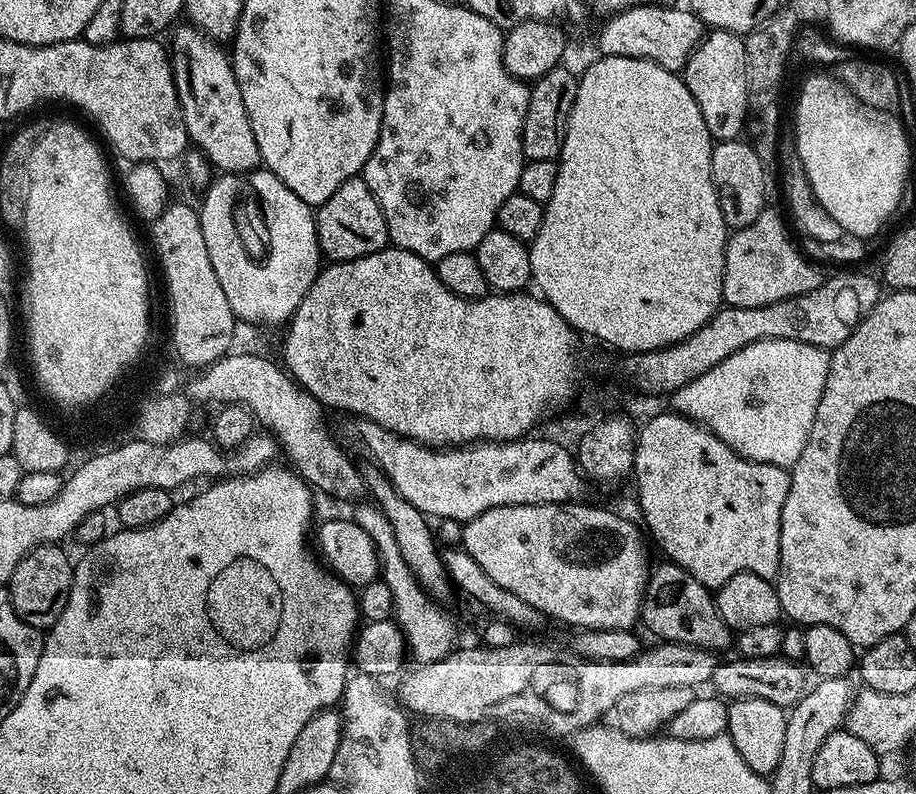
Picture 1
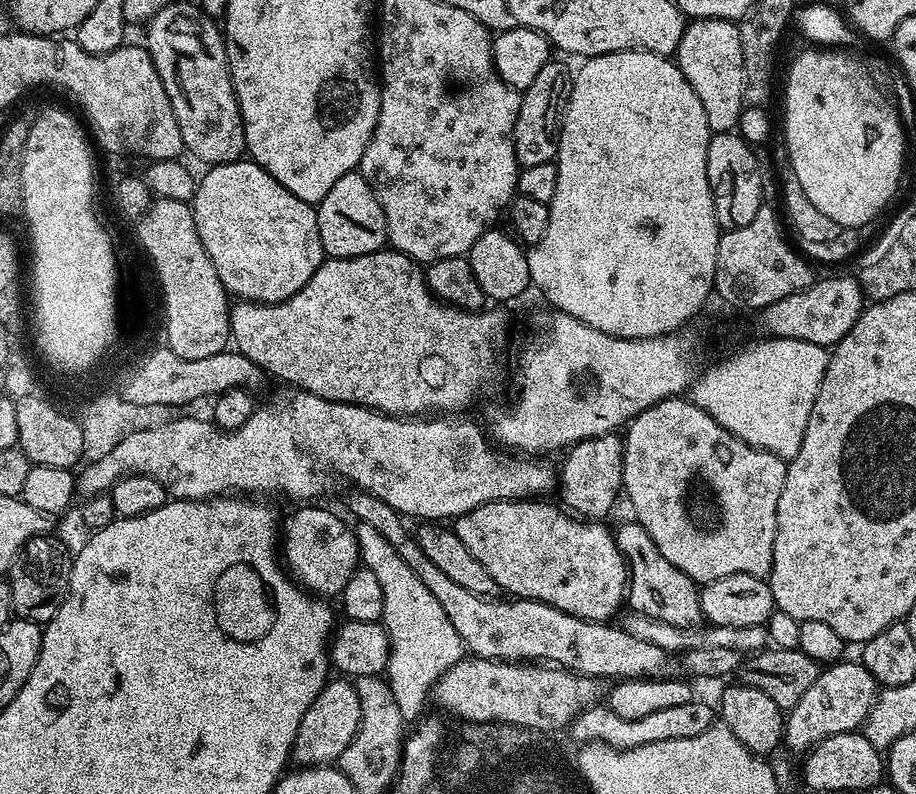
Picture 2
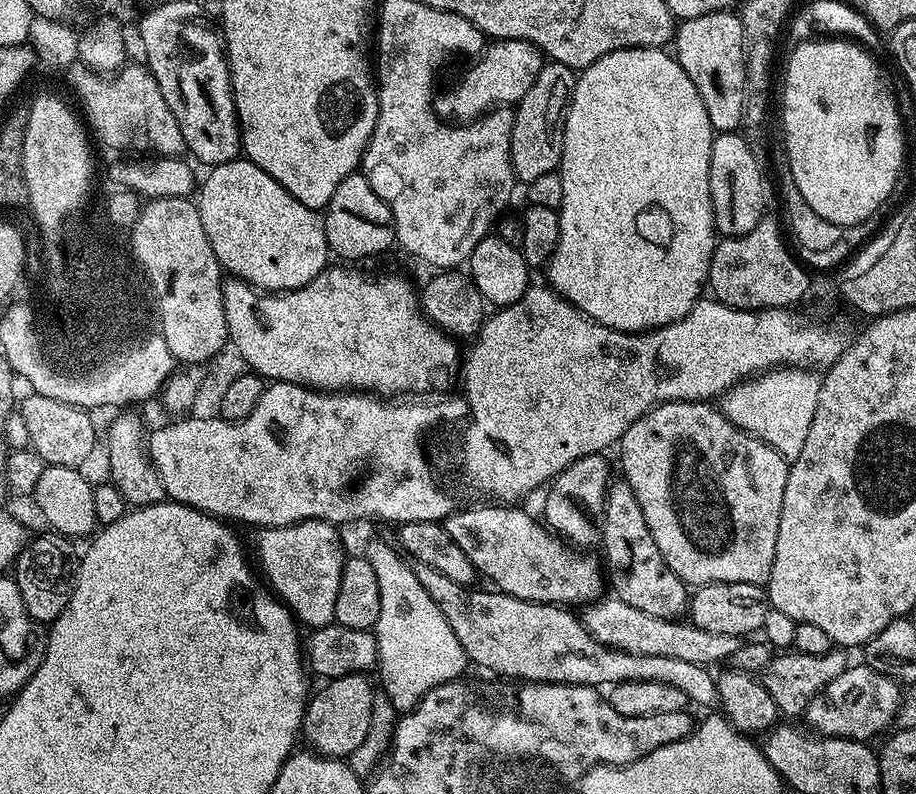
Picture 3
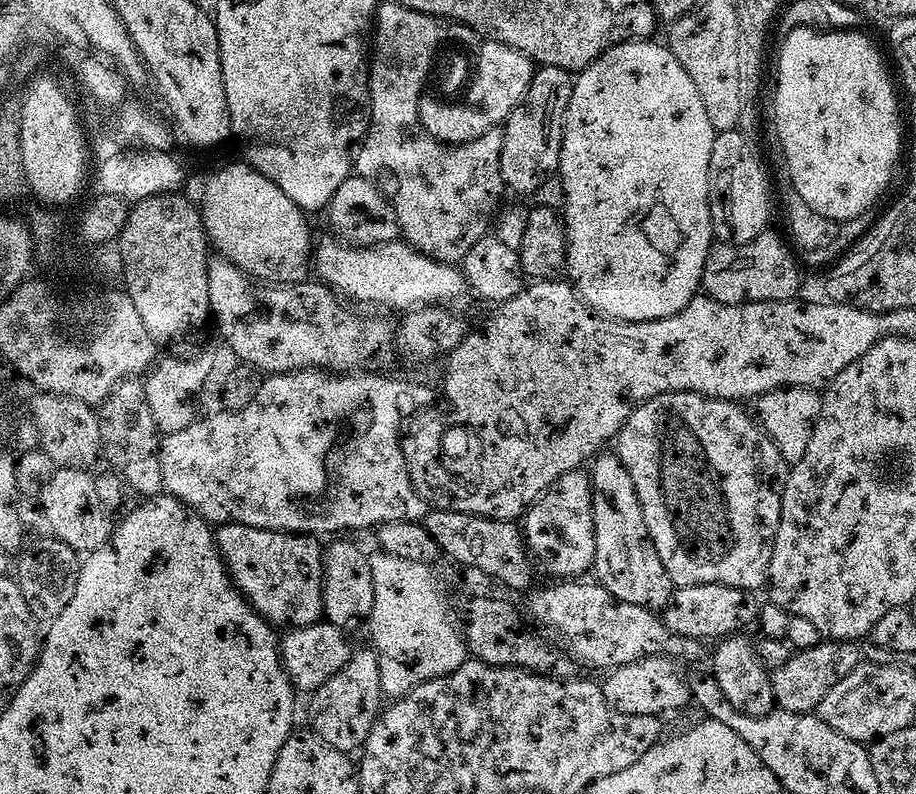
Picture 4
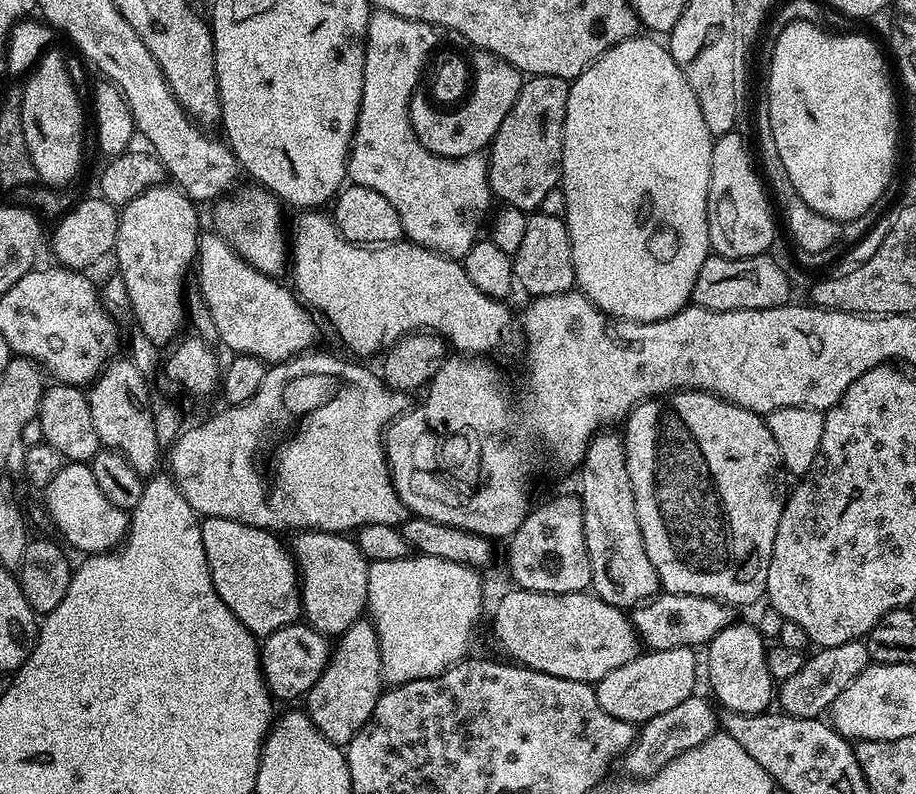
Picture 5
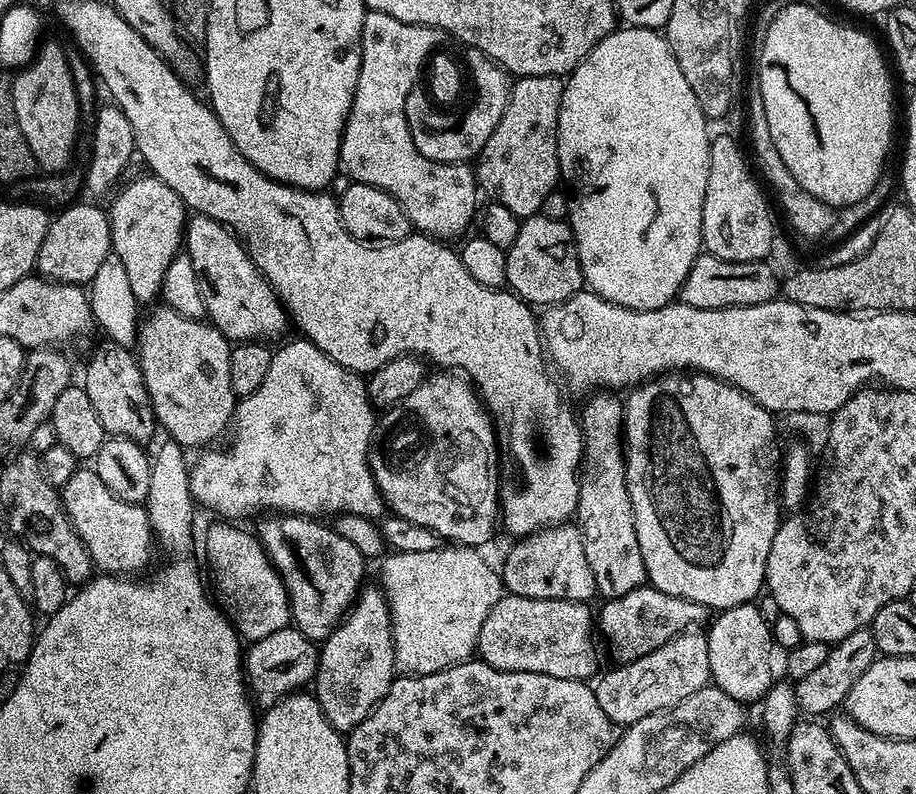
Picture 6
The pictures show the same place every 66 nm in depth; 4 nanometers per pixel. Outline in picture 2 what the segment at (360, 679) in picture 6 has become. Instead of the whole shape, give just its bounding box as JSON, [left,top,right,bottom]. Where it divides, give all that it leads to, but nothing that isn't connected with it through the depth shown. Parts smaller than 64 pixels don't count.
[291,678,362,769]

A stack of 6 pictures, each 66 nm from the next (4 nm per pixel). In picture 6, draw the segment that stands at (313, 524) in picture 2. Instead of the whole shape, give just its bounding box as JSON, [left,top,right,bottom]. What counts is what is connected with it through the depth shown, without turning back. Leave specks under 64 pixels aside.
[204,522,292,643]

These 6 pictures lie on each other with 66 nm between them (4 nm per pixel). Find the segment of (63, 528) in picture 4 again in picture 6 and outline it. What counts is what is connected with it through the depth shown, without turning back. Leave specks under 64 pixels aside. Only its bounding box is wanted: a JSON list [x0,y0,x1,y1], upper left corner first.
[59,466,154,574]

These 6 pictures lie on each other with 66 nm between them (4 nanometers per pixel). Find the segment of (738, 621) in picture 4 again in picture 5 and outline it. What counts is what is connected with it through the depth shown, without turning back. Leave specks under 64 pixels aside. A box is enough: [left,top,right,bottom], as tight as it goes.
[631,591,734,652]

